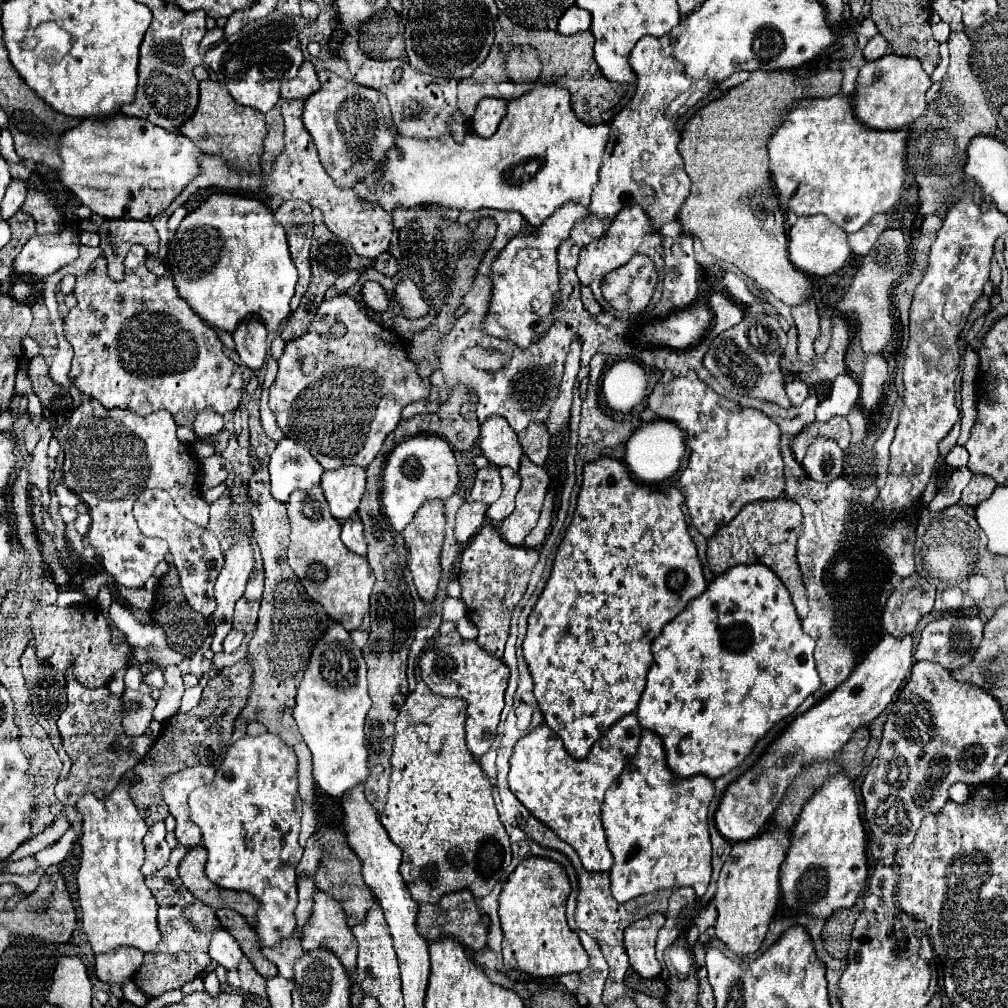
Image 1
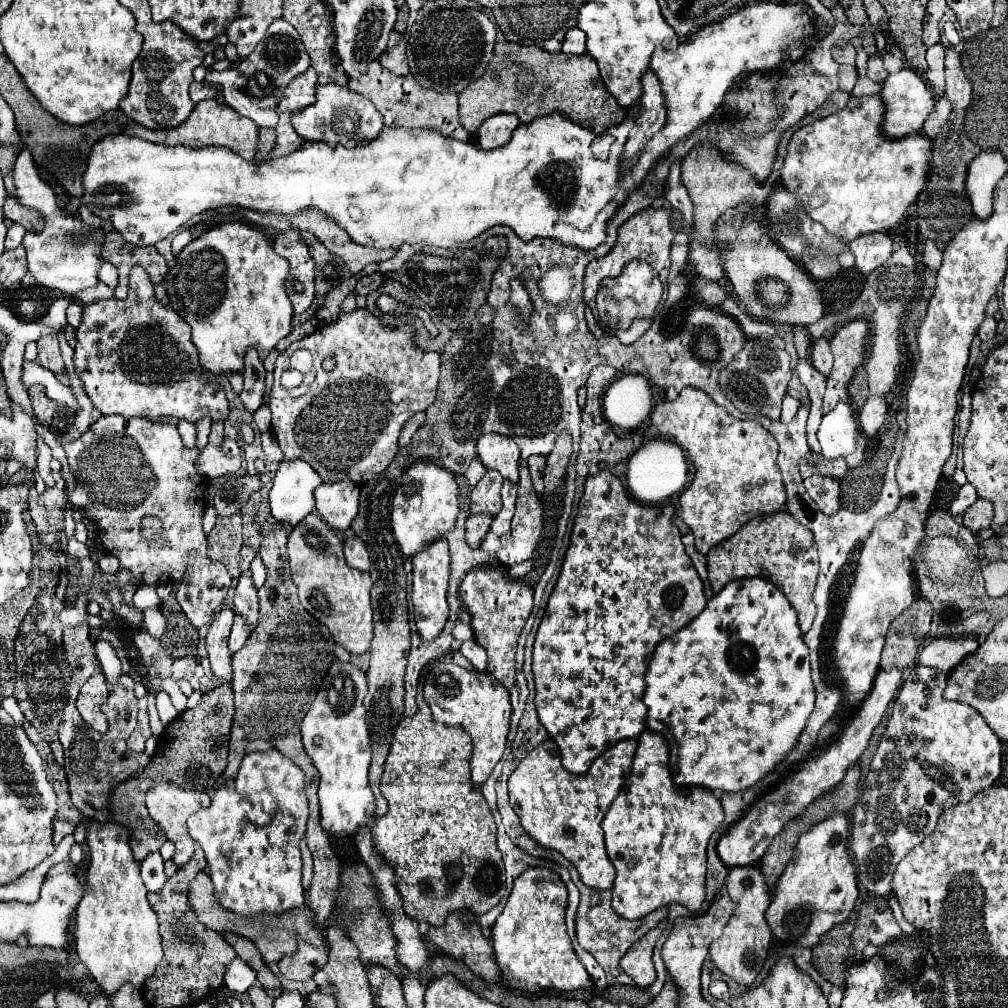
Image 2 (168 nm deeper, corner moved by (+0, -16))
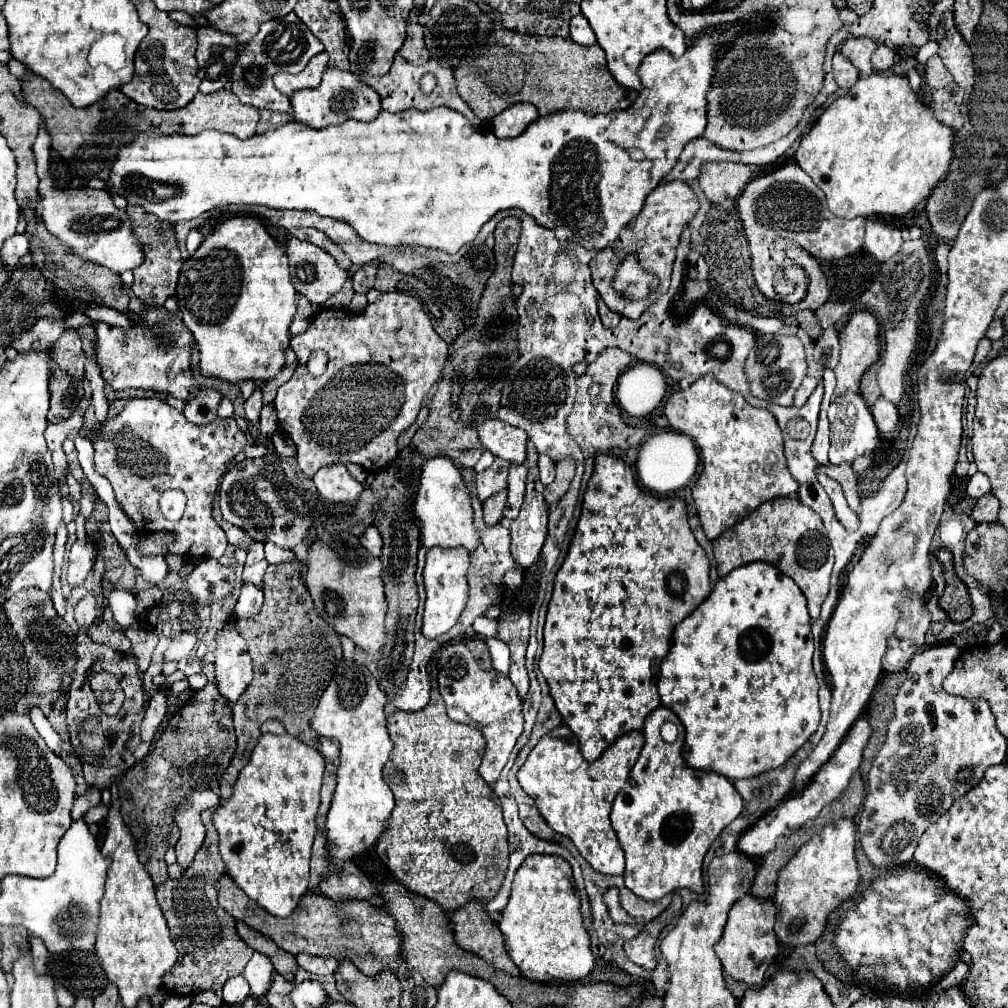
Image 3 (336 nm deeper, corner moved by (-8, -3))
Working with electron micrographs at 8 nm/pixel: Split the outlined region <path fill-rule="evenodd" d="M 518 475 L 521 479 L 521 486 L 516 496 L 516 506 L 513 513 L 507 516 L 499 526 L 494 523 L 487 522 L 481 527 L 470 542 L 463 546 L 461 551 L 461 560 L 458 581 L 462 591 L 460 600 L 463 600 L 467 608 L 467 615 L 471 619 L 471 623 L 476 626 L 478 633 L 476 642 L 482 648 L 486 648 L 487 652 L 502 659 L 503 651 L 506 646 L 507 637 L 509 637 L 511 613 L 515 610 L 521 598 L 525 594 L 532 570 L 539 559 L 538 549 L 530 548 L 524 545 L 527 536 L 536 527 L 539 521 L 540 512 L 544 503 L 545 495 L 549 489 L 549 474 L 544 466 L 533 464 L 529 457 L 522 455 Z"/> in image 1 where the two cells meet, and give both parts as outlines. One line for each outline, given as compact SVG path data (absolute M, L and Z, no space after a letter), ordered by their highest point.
M526 455L521 457L518 475L521 486L515 509L499 525L503 540L511 546L524 545L527 536L536 527L550 484L546 468L533 464Z
M487 522L481 527L475 536L471 538L470 542L463 546L460 558L460 568L458 581L461 585L462 591L460 600L463 600L467 608L467 615L471 619L471 623L476 626L478 633L476 642L482 648L486 648L487 652L502 659L503 651L506 646L507 637L509 637L511 620L511 613L515 610L521 598L525 594L529 579L532 575L532 570L539 559L538 549L530 548L528 546L511 546L508 542L503 540L499 526L494 523Z

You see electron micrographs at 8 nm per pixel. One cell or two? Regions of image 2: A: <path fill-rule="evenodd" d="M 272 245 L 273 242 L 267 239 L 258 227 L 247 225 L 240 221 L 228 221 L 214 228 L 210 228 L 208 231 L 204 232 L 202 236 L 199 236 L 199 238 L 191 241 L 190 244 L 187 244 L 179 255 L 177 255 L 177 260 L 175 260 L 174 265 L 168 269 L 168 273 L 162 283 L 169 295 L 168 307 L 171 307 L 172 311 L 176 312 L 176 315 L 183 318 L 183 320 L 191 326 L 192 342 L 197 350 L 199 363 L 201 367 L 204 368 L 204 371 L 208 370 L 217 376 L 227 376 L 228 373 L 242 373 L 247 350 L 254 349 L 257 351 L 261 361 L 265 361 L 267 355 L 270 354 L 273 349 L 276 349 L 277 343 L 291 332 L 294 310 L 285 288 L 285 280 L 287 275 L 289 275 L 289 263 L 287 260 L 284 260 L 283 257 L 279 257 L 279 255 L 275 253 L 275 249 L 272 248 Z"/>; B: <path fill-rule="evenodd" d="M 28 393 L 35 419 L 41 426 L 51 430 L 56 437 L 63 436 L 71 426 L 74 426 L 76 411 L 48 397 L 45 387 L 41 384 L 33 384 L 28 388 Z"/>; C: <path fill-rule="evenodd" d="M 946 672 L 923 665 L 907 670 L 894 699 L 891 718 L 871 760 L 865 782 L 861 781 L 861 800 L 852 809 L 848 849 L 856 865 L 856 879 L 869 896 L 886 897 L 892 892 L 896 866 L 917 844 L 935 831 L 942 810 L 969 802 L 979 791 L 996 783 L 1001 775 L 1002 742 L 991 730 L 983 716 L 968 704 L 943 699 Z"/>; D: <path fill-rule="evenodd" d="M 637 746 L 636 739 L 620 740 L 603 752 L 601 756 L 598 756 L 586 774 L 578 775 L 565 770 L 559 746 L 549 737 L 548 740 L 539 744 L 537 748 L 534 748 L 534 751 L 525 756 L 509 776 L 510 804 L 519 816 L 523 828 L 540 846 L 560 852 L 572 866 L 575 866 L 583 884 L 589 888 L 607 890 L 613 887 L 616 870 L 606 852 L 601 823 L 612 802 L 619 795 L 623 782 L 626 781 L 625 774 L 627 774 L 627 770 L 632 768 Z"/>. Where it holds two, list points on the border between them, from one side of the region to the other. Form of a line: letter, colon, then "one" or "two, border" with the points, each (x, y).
A: one
B: one
C: one
D: one

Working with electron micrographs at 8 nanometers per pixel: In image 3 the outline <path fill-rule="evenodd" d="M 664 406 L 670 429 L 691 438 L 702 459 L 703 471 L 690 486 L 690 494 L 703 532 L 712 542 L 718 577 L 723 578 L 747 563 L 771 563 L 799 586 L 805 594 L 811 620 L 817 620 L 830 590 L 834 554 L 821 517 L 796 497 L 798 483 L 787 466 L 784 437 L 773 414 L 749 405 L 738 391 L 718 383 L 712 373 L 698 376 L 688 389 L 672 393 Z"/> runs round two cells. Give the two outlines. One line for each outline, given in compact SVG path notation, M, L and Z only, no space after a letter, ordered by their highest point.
M712 373L698 376L688 389L672 393L664 406L663 414L670 423L670 429L691 438L702 459L703 471L690 486L690 494L703 532L711 542L766 501L796 496L798 483L787 466L784 437L777 420L767 409L749 405L738 391L718 383Z
M796 496L776 497L772 501L766 501L752 511L748 517L739 520L735 526L730 527L715 538L712 542L715 561L717 561L718 577L723 578L734 571L737 567L754 563L755 561L765 561L771 563L778 571L791 578L805 594L808 603L808 612L811 620L817 620L820 609L827 598L830 590L830 576L834 567L834 554L829 543L827 531L823 525L821 517L807 505L800 503Z

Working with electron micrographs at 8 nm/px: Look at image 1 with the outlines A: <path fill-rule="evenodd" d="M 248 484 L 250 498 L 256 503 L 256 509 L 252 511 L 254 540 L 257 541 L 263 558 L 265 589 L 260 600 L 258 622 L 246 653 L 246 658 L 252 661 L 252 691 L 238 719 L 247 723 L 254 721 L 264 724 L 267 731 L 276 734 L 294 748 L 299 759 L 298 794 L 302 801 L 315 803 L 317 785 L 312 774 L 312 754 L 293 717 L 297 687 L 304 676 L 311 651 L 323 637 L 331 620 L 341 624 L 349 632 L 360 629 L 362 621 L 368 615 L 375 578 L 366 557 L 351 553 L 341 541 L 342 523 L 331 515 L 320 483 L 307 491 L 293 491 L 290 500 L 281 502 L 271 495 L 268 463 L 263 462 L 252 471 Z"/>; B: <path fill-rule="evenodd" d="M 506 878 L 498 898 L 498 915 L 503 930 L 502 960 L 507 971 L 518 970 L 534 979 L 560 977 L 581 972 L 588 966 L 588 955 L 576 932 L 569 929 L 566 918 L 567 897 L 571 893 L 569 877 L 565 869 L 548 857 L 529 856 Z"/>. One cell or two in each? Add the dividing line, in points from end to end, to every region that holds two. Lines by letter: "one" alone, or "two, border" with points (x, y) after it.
A: two, border (286, 503), (287, 517), (290, 524), (286, 560), (304, 590), (322, 607), (331, 619)
B: one

